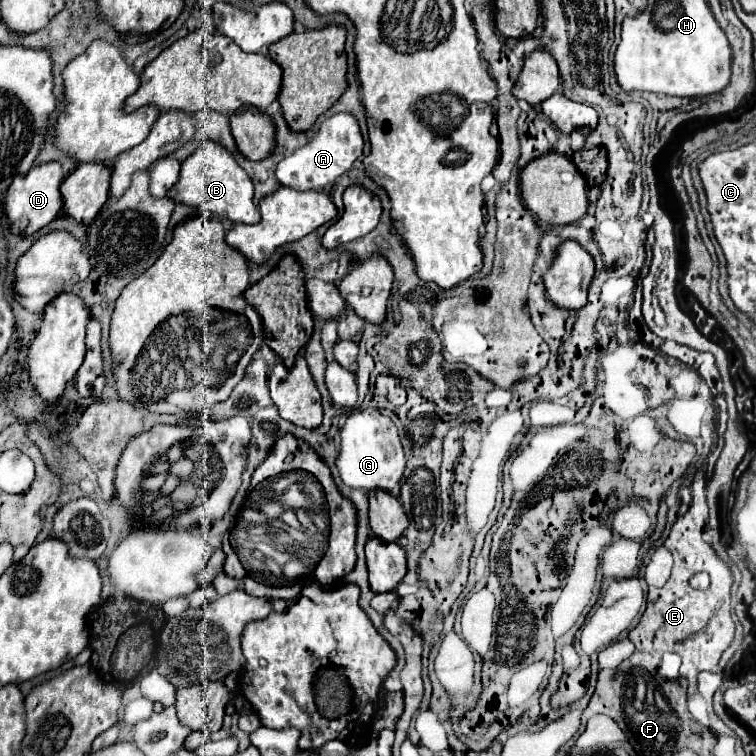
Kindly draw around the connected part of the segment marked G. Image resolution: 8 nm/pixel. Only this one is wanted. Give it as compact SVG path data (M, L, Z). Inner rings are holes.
M363 409L349 413L341 429L341 453L337 457L337 469L343 483L349 487L357 487L363 491L393 491L399 485L405 469L405 453L393 421L385 417L379 409Z

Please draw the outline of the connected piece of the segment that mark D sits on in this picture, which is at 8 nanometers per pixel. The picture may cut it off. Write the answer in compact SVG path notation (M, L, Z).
M49 161L43 165L35 165L27 175L13 179L5 195L5 215L11 223L13 233L35 233L49 225L61 213L63 197L59 193L59 185L63 177L63 167L57 161Z

